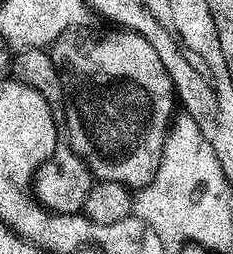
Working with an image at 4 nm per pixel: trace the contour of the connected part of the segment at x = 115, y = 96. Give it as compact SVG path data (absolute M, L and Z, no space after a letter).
M85 27L64 32L51 46L53 61L61 72L65 87L67 103L63 124L69 127L68 143L85 159L97 180L119 182L131 190L140 190L155 178L155 170L159 170L163 158L165 140L175 120L173 83L167 74L167 66L163 66L159 54L155 54L155 46L151 46L147 38L128 30L92 32Z

